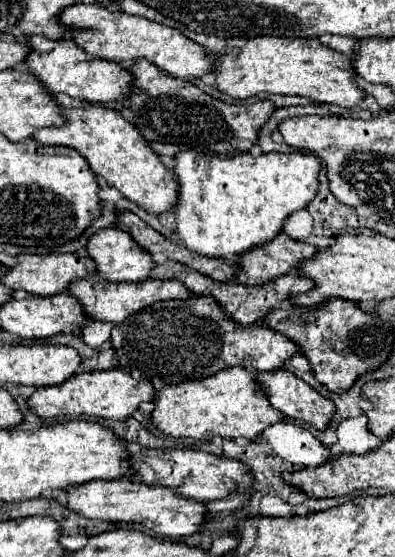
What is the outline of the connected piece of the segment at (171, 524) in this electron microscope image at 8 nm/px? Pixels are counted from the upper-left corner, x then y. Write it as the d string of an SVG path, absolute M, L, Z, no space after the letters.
M92 480L86 484L68 486L68 510L88 518L104 522L140 524L166 538L180 538L198 532L198 526L206 520L206 506L194 500L184 500L164 486L146 486L136 480Z

